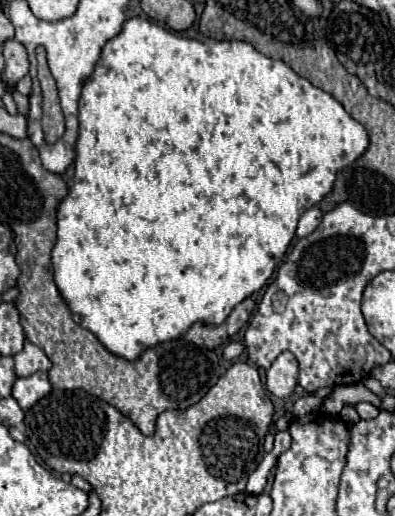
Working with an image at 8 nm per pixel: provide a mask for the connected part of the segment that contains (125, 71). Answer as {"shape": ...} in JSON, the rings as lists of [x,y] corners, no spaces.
{"shape":[[[142,17],[128,19],[122,31],[104,45],[94,73],[82,85],[78,105],[80,133],[76,143],[74,185],[58,207],[58,241],[52,249],[54,281],[74,321],[92,331],[110,353],[130,361],[138,359],[146,347],[182,337],[194,323],[222,325],[238,303],[260,291],[282,263],[306,207],[318,205],[332,191],[336,173],[350,167],[368,147],[366,129],[354,121],[332,95],[316,89],[286,63],[264,57],[244,41],[194,41],[170,33]]]}

